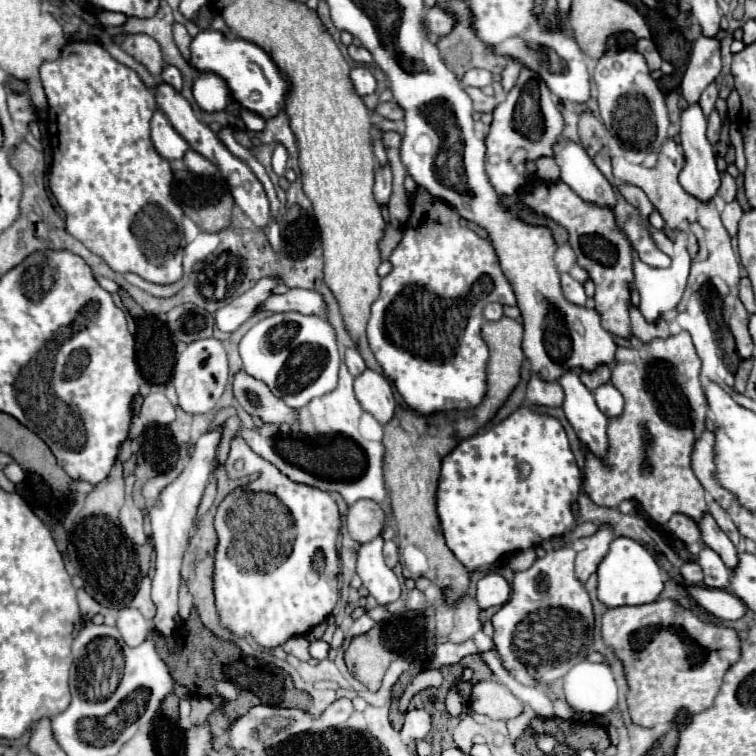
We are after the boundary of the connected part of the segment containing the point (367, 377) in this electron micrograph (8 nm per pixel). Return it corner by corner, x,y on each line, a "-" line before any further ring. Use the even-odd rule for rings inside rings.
365,369
361,375
355,377
353,383
355,397
359,405
369,411
381,425
385,425
395,411
395,399
393,399
393,389
385,375

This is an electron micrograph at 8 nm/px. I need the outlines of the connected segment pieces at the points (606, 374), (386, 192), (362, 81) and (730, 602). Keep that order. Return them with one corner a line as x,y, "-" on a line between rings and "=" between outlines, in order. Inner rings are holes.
599,365
599,367
597,367
597,369
593,369
593,371
581,371
581,373
579,373
579,377
581,377
581,381
585,383
585,387
595,389
597,385
609,383
611,371
609,371
609,365
=
389,165
381,169
381,173
375,173
375,201
383,207
387,205
391,197
391,169
=
353,67
351,73
349,73
349,79
353,83
353,89
357,95
365,97
365,95
371,95
377,87
375,83
375,77
369,73
367,67
=
683,583
683,585
715,617
735,621
735,619
741,619
745,615
745,605
735,595
729,595
725,591
715,591
715,589
711,591
711,589
703,589
703,587
693,587
687,583

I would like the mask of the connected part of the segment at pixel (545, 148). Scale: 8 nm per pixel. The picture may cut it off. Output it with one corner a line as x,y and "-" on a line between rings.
523,67
517,85
507,93
507,99
493,111
493,123
485,139
485,173
493,189
501,195
515,195
525,187
525,161
551,157
553,143
563,131
563,117
551,99
545,81
531,69

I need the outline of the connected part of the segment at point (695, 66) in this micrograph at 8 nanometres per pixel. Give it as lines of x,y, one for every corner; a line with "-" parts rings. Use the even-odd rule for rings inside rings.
701,35
693,43
691,59
687,63
683,81
681,81
681,95
689,105
697,103
703,89
715,81
715,77
721,71
721,51
719,41
713,37

